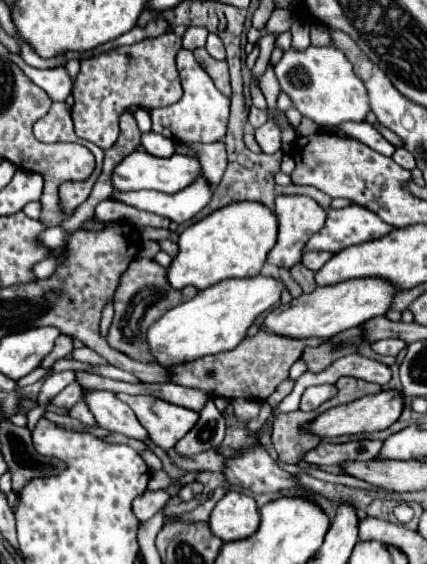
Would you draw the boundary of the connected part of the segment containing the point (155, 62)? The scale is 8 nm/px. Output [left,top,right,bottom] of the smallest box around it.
[72,32,182,150]

